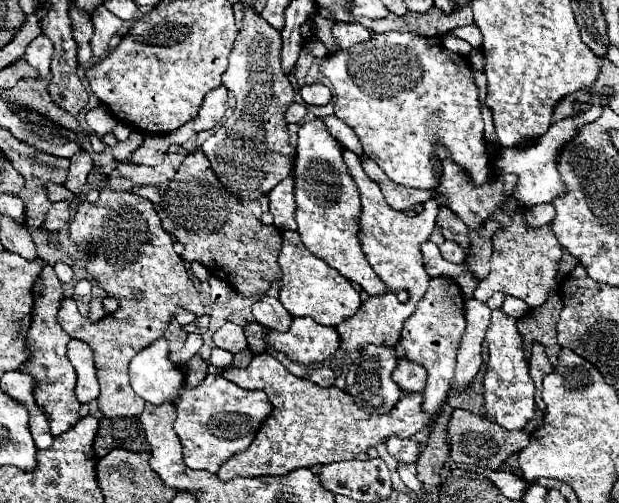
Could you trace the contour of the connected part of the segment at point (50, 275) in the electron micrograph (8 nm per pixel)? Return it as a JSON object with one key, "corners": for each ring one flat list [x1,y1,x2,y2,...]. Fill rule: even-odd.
{"corners":[[46,264,40,271,38,279,40,279,40,295,34,301,34,319,32,319,32,327,28,333,28,345,32,349,32,357,22,365,22,371,28,371,38,381,36,389,34,389,36,403,46,413,52,435,58,437,60,433,68,431,78,421,80,403,74,395,76,371,66,357,66,345,68,345,70,337,64,333,64,329,60,327,60,323,56,319,56,311,60,309,60,301,64,299,62,287,60,287,62,283,49,264]]}

